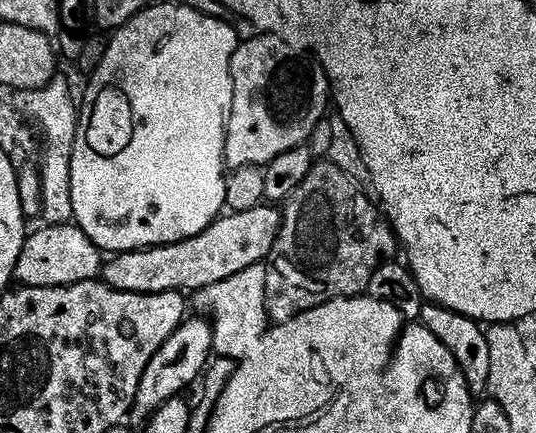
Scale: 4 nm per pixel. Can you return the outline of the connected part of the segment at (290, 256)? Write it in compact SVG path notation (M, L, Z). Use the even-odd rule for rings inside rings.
M317 162L314 163L311 174L307 174L307 178L303 178L303 183L299 185L299 190L295 190L295 194L291 194L291 198L284 201L281 213L281 229L278 232L274 248L267 259L267 314L274 325L286 324L291 318L295 318L312 308L318 308L320 304L326 304L329 300L362 295L368 289L375 270L379 270L379 266L386 263L390 258L396 257L393 256L396 252L398 255L399 241L393 231L392 224L385 219L382 209L372 199L369 201L361 192L364 192L362 185L352 180L339 165Z

